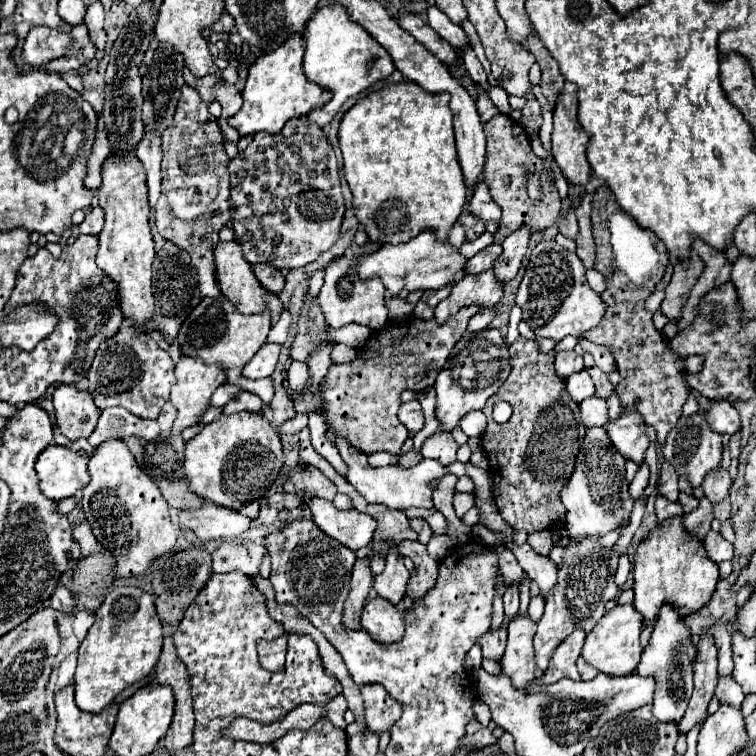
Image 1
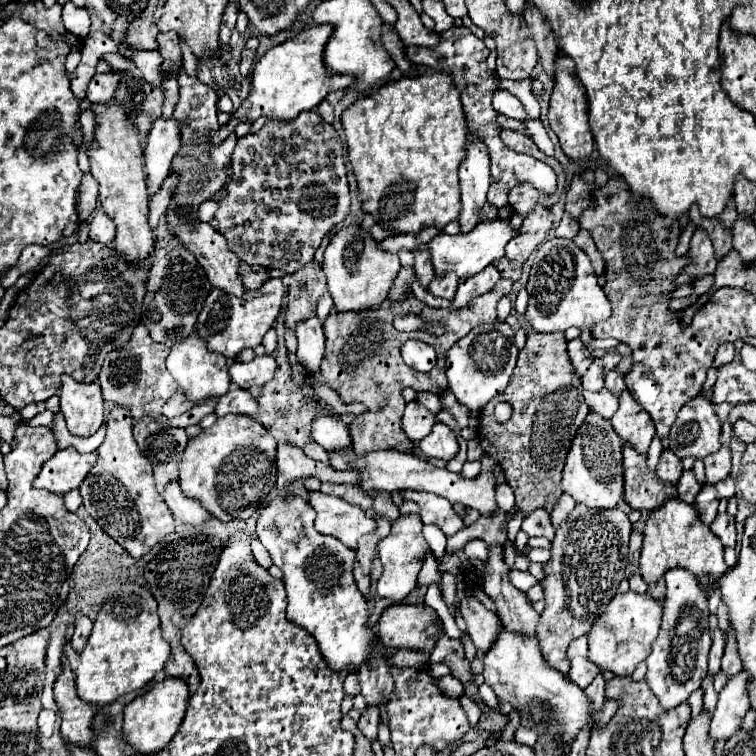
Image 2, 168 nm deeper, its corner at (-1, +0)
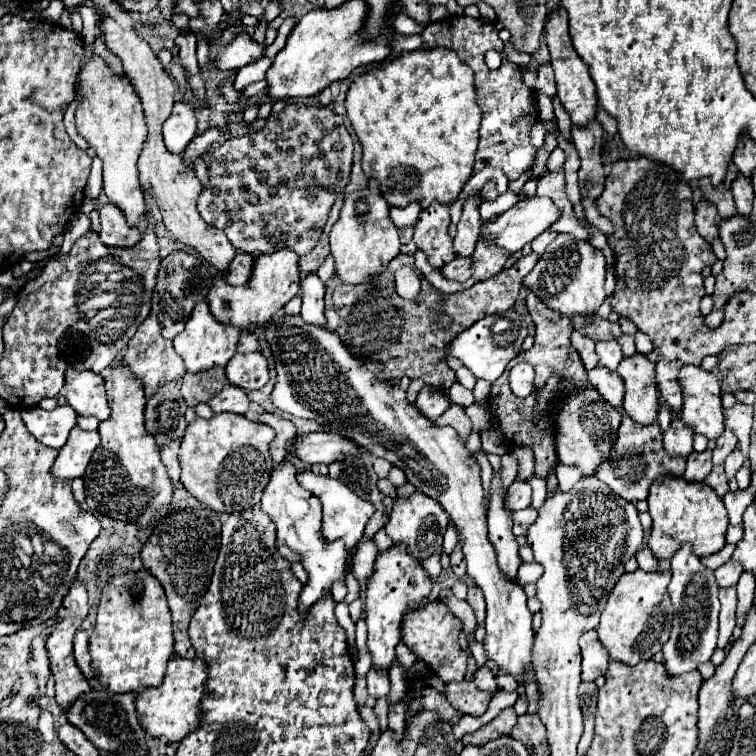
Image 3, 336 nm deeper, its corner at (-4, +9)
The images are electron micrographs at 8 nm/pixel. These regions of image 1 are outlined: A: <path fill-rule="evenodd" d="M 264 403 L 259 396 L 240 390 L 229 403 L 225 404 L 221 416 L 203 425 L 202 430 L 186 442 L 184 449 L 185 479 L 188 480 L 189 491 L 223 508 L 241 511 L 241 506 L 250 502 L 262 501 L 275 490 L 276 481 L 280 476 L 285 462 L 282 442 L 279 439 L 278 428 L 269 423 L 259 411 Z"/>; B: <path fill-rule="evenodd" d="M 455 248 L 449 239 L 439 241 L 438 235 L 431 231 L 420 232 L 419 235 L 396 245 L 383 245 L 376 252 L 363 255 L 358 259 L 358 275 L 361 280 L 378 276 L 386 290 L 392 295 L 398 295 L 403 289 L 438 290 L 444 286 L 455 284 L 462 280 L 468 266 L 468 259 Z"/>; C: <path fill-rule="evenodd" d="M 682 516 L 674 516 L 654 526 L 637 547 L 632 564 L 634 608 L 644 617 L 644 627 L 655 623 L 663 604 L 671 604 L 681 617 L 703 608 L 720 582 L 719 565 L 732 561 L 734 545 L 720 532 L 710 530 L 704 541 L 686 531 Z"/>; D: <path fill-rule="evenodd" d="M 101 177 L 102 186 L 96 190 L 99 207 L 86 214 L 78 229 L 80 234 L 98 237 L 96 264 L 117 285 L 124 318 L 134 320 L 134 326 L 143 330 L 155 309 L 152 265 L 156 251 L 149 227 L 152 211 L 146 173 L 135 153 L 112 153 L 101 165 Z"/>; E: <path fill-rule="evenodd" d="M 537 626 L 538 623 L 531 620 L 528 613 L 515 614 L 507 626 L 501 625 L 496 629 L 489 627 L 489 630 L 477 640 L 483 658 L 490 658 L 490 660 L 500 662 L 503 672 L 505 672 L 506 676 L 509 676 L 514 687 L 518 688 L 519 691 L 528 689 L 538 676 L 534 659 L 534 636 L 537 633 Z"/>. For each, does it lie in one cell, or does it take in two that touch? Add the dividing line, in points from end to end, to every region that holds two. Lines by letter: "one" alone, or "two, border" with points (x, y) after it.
A: two, border (221, 413), (229, 414), (244, 410), (256, 411), (258, 413)
B: one
C: two, border (704, 541), (705, 553), (717, 564)
D: two, border (100, 206), (103, 212), (103, 225), (98, 236)
E: two, border (506, 626), (507, 638), (500, 661)

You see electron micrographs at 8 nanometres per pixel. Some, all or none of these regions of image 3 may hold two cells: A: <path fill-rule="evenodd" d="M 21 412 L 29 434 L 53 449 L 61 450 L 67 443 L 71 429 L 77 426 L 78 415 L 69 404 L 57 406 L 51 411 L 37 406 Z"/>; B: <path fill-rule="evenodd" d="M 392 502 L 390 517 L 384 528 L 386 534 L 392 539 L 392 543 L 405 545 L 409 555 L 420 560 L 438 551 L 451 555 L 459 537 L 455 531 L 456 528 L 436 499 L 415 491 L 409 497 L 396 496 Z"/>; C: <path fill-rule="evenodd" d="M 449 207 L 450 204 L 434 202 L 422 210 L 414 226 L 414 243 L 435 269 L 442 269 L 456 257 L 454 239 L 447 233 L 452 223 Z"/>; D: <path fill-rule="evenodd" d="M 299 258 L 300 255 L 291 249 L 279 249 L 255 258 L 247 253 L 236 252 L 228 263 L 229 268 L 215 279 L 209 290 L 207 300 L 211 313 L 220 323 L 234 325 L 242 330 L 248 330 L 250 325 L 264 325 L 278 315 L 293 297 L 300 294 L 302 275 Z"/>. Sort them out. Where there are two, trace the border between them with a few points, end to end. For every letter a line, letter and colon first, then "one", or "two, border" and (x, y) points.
A: one
B: two, border (450, 522), (444, 532), (442, 550)
C: one
D: two, border (254, 258), (251, 271), (247, 277), (248, 279), (244, 283), (231, 285), (219, 276)

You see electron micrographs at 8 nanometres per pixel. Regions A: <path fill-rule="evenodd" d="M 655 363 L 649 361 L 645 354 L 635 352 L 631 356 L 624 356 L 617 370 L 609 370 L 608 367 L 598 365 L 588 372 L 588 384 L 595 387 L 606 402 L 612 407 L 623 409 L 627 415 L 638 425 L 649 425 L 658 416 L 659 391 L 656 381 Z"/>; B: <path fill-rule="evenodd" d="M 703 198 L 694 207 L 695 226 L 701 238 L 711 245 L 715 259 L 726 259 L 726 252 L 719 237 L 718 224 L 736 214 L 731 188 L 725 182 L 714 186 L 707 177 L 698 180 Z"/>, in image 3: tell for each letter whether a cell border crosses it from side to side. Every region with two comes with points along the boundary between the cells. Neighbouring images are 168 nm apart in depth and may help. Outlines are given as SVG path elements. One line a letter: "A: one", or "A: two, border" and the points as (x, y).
A: two, border (616, 370), (624, 386), (621, 408)
B: two, border (703, 198), (706, 198), (716, 208), (720, 219)

